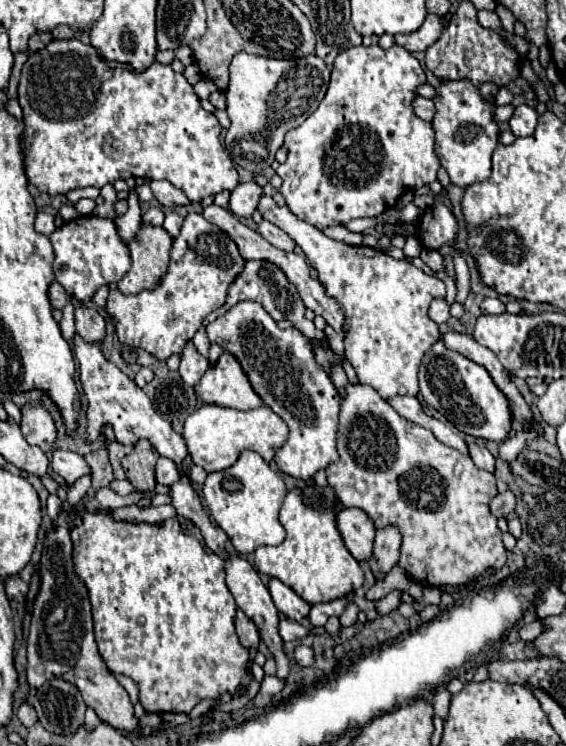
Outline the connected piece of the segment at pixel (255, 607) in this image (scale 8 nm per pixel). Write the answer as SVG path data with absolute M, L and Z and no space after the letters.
M227 556L227 560L225 560L225 572L227 572L227 586L229 586L229 590L231 590L237 606L253 620L253 624L259 630L261 640L267 644L269 652L275 658L277 665L276 676L279 676L279 678L289 676L289 664L291 662L289 662L285 650L283 650L283 640L279 636L279 610L275 608L275 604L273 604L273 600L269 596L267 586L261 582L261 578L255 572L255 568L245 558L241 558L241 556L235 556L235 558L233 556Z

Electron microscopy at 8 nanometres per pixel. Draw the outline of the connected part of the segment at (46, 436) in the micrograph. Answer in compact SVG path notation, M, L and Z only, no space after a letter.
M25 406L21 412L21 432L25 440L33 446L39 446L43 452L51 452L53 442L57 438L57 430L47 410L41 406Z

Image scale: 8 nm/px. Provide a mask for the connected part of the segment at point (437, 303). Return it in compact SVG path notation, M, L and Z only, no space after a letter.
M435 298L429 306L429 318L437 324L443 324L449 320L449 304L445 302L445 298Z

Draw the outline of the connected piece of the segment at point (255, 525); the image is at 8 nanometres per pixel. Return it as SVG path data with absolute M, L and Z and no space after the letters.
M245 450L239 460L219 472L207 474L203 484L205 504L221 530L229 536L239 554L251 554L259 546L277 546L285 538L285 528L279 522L279 508L287 494L285 482L271 466L253 450Z

